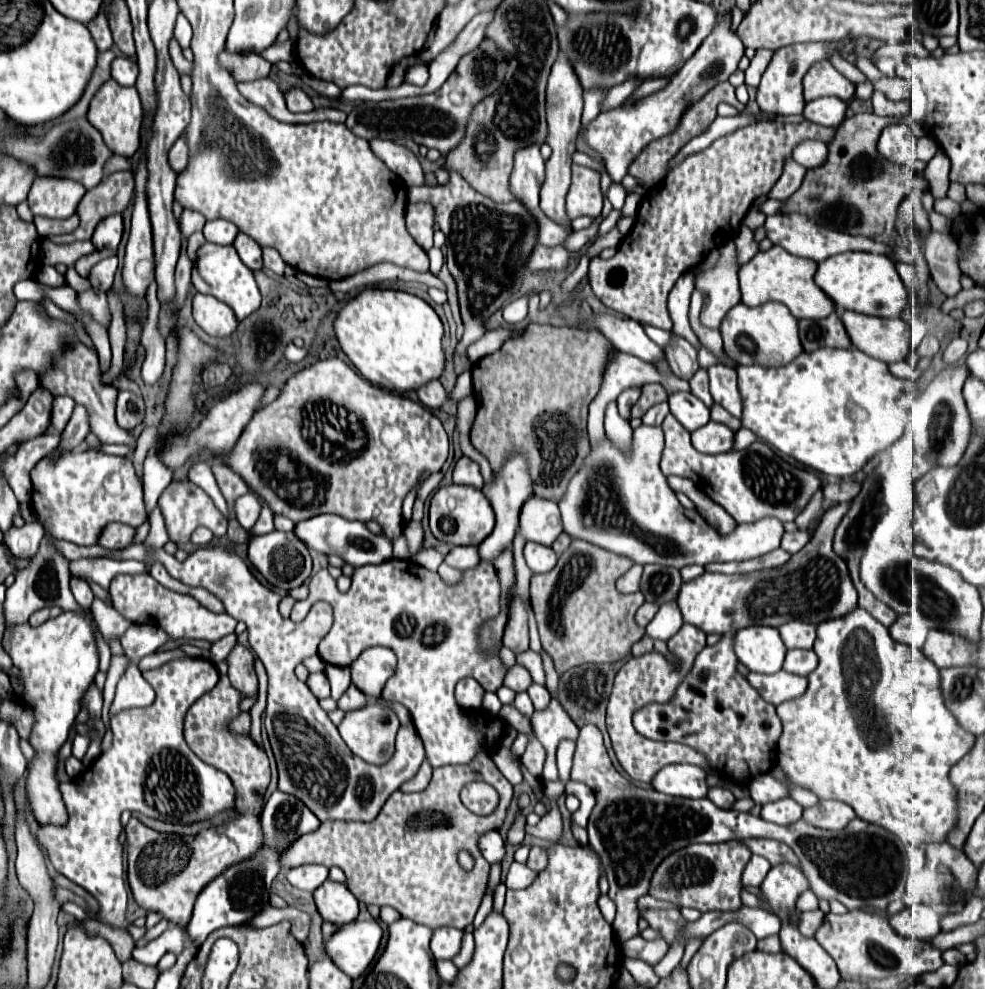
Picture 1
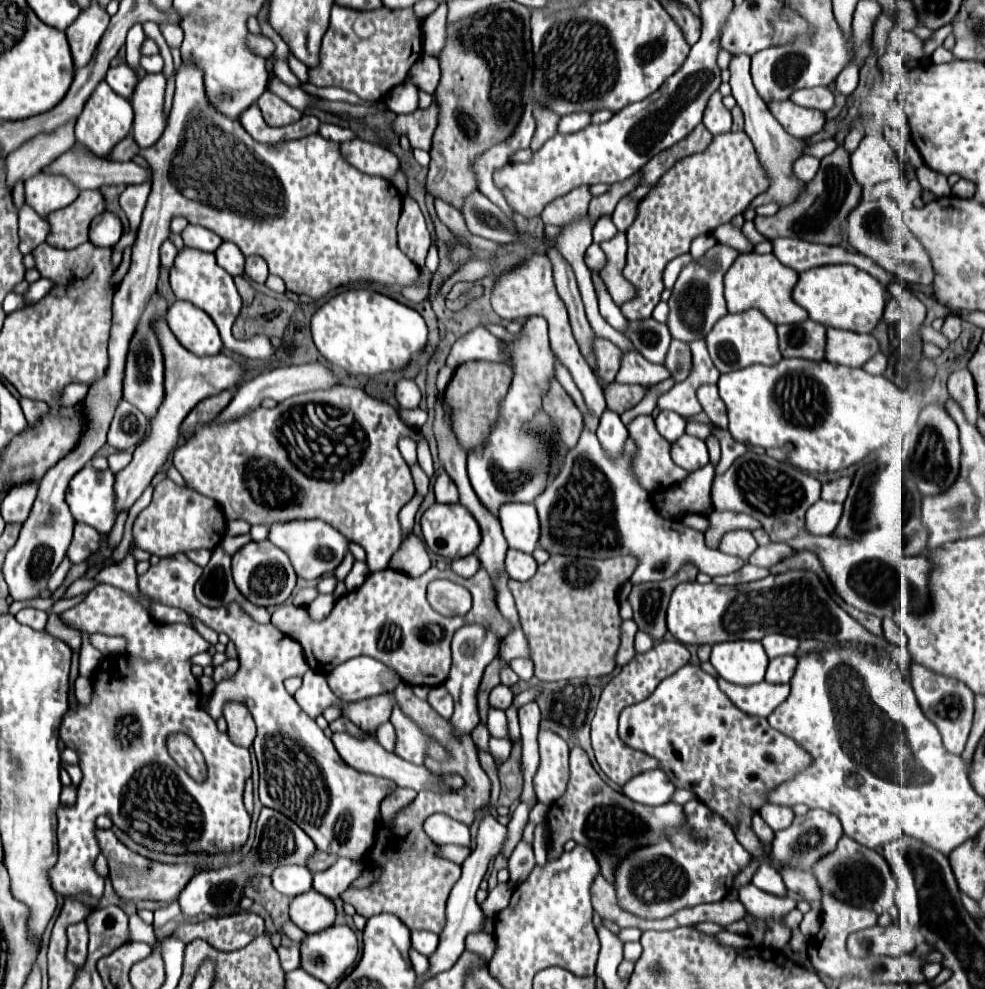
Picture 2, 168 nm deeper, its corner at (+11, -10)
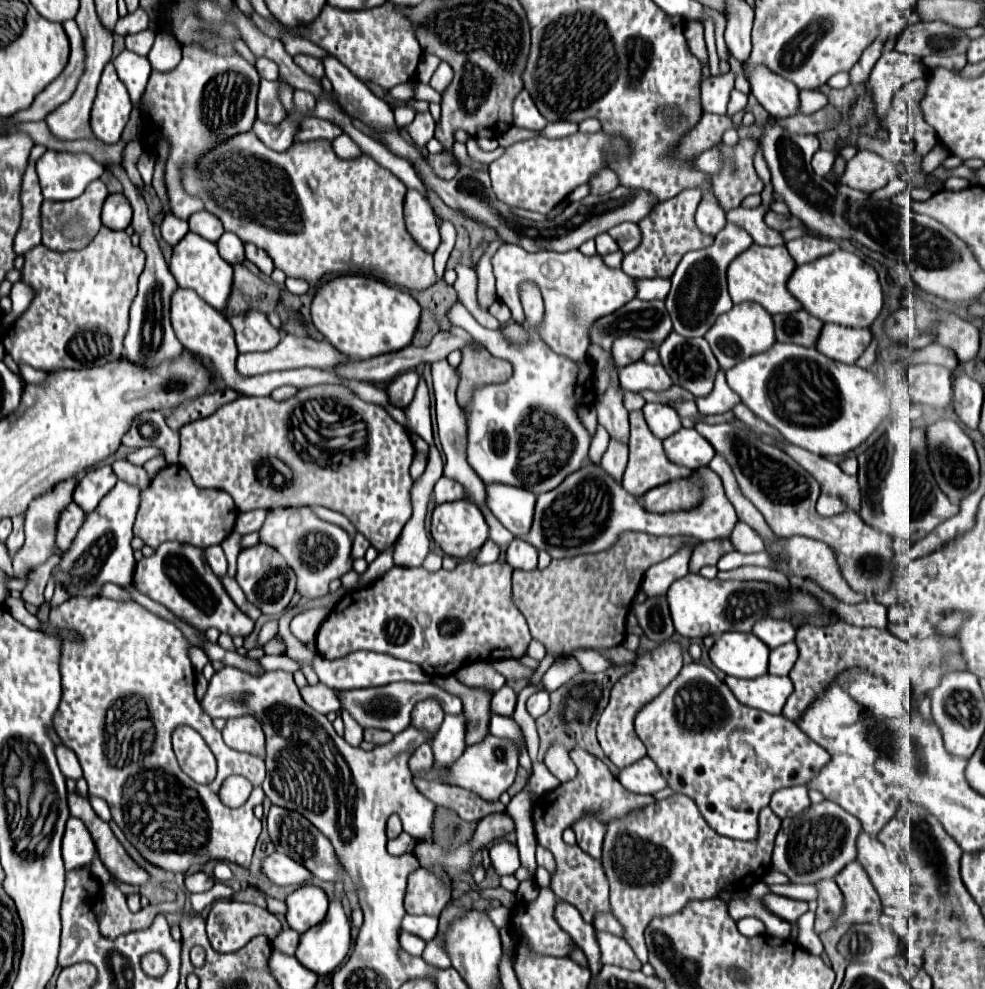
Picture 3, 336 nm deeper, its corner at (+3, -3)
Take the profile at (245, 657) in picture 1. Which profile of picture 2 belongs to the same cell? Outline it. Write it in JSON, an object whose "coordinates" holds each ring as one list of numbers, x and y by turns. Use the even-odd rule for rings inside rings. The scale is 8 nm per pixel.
{"coordinates":[[228,703,224,707,224,719,228,723,226,733,228,733,228,737,232,737,232,743,248,749,256,737,256,725,254,725,248,709,244,709,244,705]]}

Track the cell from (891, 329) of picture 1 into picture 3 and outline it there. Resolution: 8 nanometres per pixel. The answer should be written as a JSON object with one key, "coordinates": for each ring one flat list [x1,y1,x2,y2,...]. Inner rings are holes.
{"coordinates":[[826,324,820,332,816,348,838,362,856,364,862,352,868,348,872,334,868,328,844,328,840,324]]}

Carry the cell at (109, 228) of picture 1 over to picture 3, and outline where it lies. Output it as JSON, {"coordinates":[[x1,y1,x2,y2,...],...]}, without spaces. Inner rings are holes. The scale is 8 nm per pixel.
{"coordinates":[[110,194,102,208,102,224,110,230,126,230,132,220,132,208,126,196]]}

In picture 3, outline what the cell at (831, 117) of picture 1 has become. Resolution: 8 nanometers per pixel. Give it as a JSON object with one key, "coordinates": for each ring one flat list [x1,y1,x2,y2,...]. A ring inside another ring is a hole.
{"coordinates":[[760,66,750,72,750,86,752,94,768,110,770,116,782,120,800,114,798,88,790,86,786,78,780,78]]}

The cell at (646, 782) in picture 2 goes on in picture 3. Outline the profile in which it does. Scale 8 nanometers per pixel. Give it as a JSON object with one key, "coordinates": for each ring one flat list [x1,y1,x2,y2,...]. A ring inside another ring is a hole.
{"coordinates":[[648,756,622,770,618,780,626,786,626,790,636,794,656,794,668,786,660,774,660,768]]}

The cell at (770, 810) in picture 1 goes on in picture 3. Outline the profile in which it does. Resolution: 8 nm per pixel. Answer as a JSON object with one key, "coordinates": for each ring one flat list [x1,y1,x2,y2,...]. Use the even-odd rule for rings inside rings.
{"coordinates":[[792,786,792,788,782,788,774,792,770,800,770,808,778,818,794,818,800,814,804,808,810,806,808,790,806,786]]}

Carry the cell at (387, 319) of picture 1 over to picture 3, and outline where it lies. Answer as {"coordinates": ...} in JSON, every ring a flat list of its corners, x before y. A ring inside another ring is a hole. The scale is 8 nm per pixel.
{"coordinates":[[340,276,318,288,312,300,312,322,342,354,368,360,408,346,418,330,422,308,404,290,368,276]]}

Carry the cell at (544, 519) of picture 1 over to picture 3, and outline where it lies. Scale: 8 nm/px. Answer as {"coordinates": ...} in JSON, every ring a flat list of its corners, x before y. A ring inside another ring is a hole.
{"coordinates":[[490,484,486,486,488,492,488,508,492,514,514,534,526,536,532,528,536,494,524,488,512,488,506,484]]}

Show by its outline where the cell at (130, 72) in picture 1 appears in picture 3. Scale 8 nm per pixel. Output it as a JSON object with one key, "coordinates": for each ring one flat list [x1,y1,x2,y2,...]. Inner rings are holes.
{"coordinates":[[130,50,120,52,114,60,114,68,118,78,122,80,122,84,126,86,132,104,138,104,144,90,146,90,146,82,150,78,150,62,146,56,134,54]]}

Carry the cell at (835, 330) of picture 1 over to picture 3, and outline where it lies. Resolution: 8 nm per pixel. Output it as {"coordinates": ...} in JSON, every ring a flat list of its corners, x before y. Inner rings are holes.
{"coordinates":[[798,310,792,314,776,314,774,324,778,342,792,342,800,346,816,346,816,340,824,326,822,320,808,314,806,310]]}

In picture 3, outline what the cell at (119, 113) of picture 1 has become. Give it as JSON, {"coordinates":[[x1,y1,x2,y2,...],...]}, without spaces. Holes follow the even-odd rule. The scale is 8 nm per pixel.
{"coordinates":[[108,64,102,72,98,84,98,96,92,106,92,132,98,140,114,144,120,140,122,130,126,128,132,112,132,102,126,92,126,86,118,80,114,66]]}

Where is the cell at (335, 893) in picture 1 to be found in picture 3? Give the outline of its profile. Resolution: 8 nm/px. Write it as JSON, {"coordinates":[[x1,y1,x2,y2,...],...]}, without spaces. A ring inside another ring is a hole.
{"coordinates":[[306,884,302,888,298,888,296,892,292,892,286,898,286,906,288,906,288,914,286,920,290,924,290,928,294,928,296,932,306,932,308,928,316,926,318,922,322,922,326,918,328,912,328,896,322,888]]}

